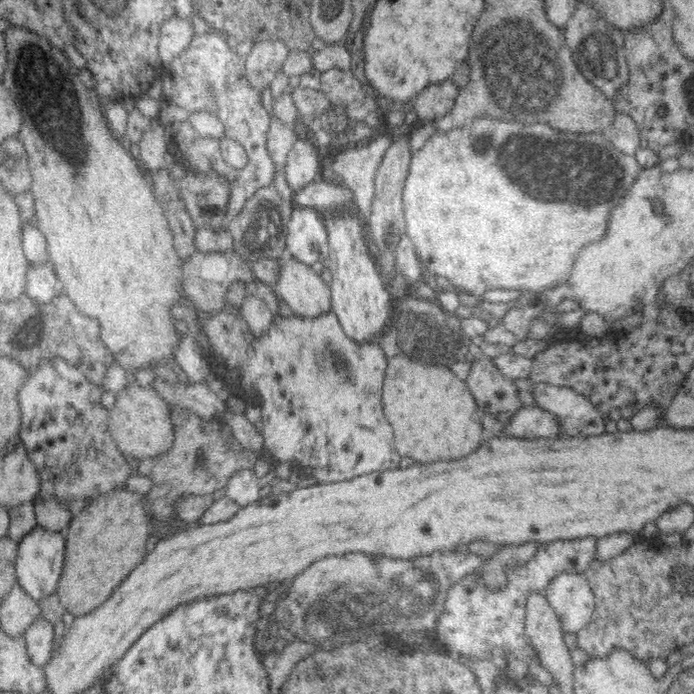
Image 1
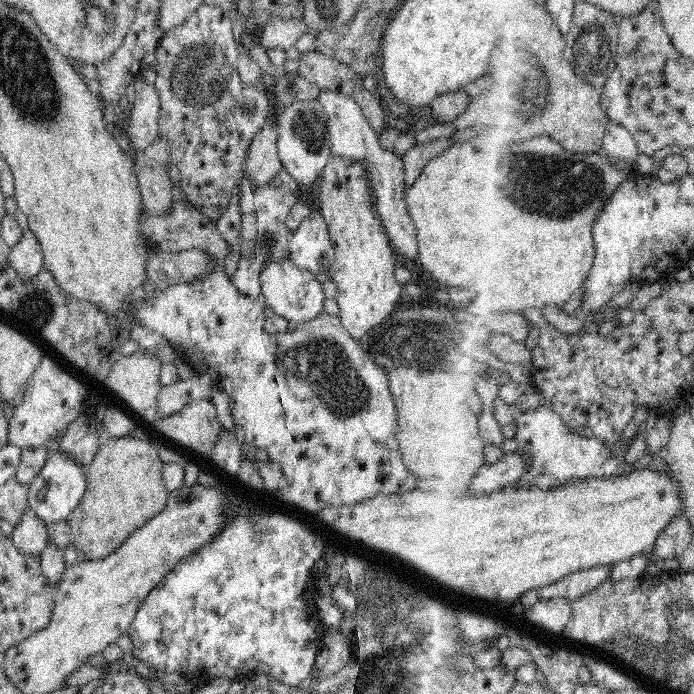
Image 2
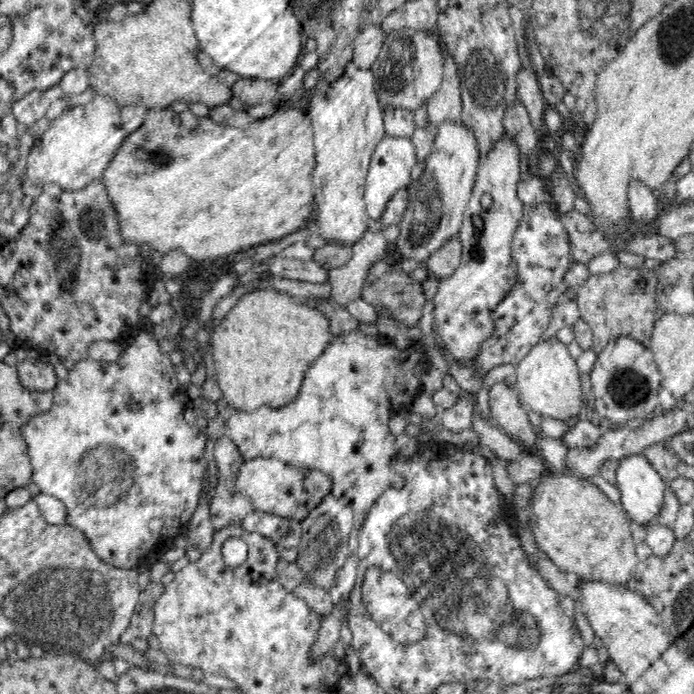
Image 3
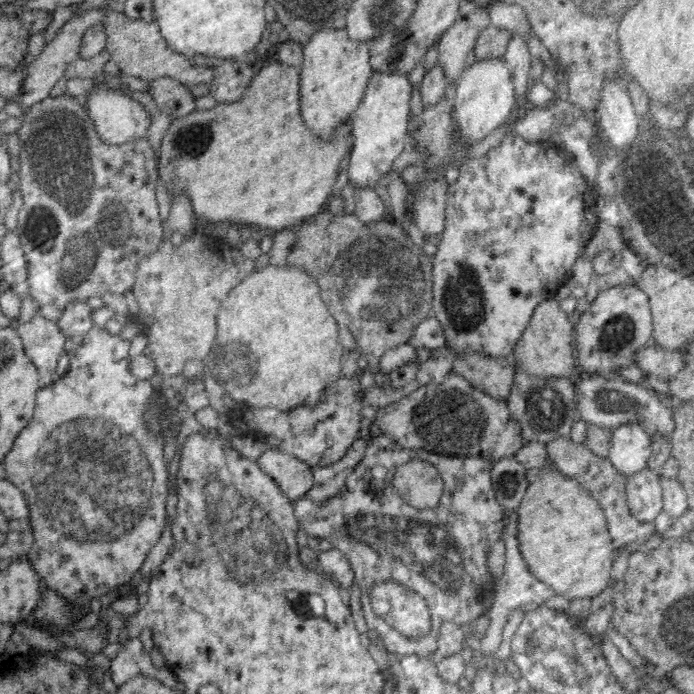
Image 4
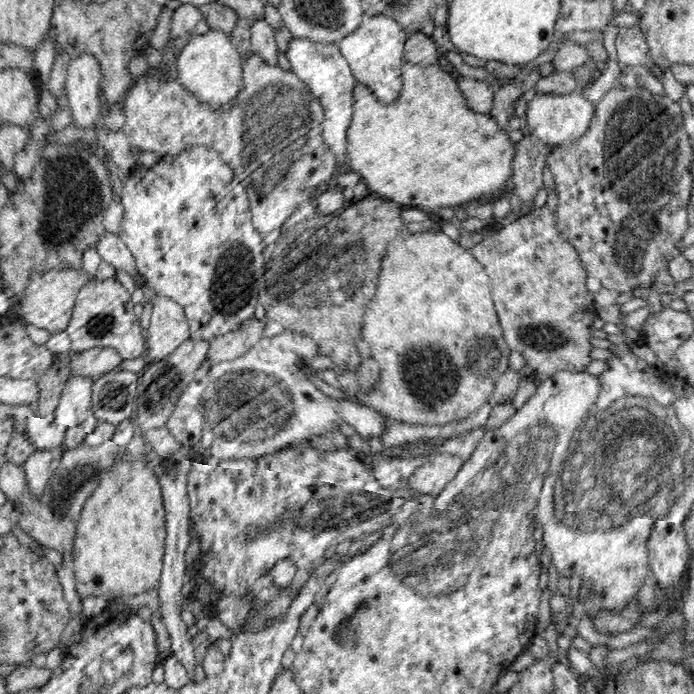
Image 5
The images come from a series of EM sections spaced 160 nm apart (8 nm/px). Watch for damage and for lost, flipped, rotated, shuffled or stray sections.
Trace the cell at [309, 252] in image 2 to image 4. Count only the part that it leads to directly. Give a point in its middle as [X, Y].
[379, 129]

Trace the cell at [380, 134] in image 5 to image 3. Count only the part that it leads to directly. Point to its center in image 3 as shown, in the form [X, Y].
[221, 191]

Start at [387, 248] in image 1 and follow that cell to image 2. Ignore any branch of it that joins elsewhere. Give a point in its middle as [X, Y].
[414, 159]

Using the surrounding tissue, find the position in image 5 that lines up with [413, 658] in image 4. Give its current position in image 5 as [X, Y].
[255, 664]

